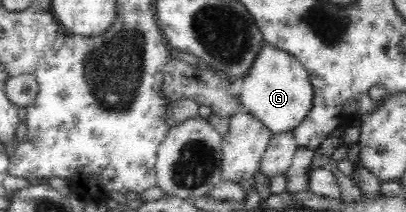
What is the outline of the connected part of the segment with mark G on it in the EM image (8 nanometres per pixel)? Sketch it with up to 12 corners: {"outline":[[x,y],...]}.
{"outline":[[269,43],[239,95],[272,134],[313,106],[305,67]]}

